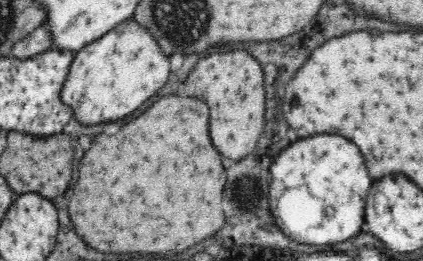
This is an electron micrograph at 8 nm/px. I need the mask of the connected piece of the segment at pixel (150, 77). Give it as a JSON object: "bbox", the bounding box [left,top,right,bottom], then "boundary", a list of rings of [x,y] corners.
{"bbox":[61,18,169,124],"boundary":[[[133,18],[123,20],[111,32],[74,53],[69,76],[62,86],[61,100],[71,106],[77,122],[99,124],[113,122],[133,114],[145,104],[169,78],[169,58],[151,38],[149,30],[139,26]]]}

